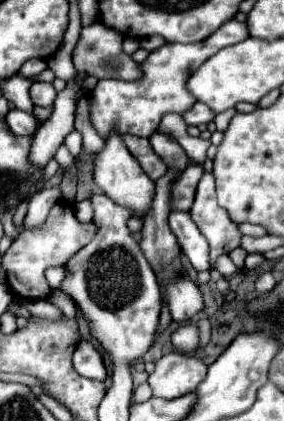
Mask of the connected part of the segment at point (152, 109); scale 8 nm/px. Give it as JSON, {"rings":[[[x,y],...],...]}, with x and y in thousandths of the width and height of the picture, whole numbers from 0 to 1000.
{"rings":[[[817,45],[704,102],[662,102],[662,107],[585,102],[577,112],[535,121],[521,140],[500,150],[507,183],[493,192],[352,188],[324,216],[324,249],[317,249],[317,278],[345,321],[373,325],[387,306],[408,302],[430,321],[458,316],[486,325],[528,325],[535,311],[549,311],[549,302],[563,297],[563,283],[577,268],[592,264],[655,268],[690,245],[690,235],[676,235],[676,221],[655,211],[662,183],[690,173],[697,159],[754,126],[768,126],[782,112],[831,107],[873,88],[880,88],[873,59]]]}

